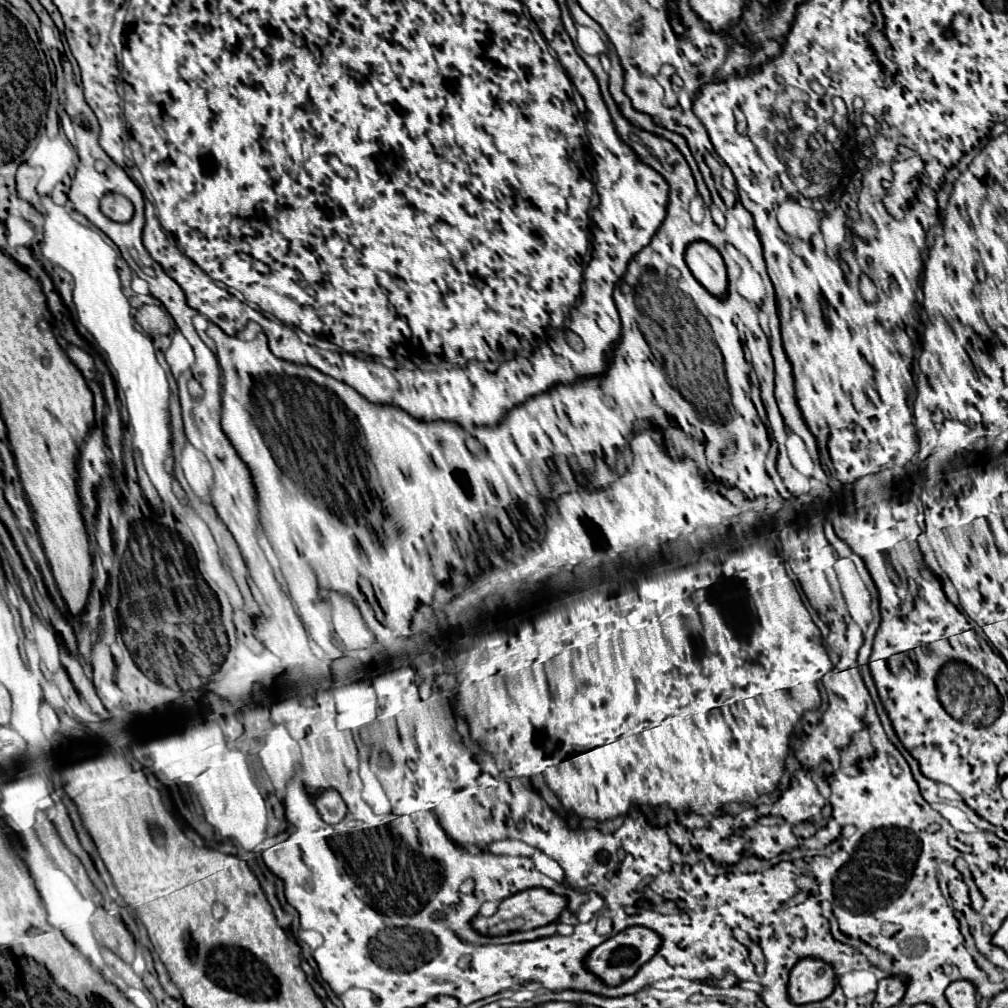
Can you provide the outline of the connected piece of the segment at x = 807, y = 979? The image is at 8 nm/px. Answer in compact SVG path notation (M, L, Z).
M800 960L788 980L788 998L794 1004L812 1004L828 998L834 990L836 978L828 964L820 960Z

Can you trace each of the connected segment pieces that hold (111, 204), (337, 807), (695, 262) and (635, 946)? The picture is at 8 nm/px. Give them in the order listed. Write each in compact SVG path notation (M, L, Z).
M106 194L100 200L100 210L114 222L128 222L134 214L134 206L122 194Z
M334 788L322 790L320 794L312 794L312 802L326 824L338 824L346 816L346 804Z
M696 240L696 242L688 244L684 260L686 260L690 272L694 274L694 278L710 294L714 294L718 298L726 296L726 286L728 286L726 266L724 266L720 252L712 244L708 244L704 240Z
M630 926L618 932L616 936L604 940L594 950L590 950L590 954L584 958L584 968L590 974L594 974L598 980L602 980L606 986L618 986L628 978L632 978L638 972L638 968L656 954L658 946L660 946L660 940L654 930L648 930L644 926Z

